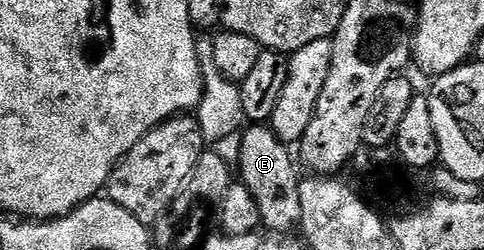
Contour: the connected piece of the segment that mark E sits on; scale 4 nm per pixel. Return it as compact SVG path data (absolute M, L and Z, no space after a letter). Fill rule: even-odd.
M252 124L249 125L247 129L243 131L243 133L241 133L241 156L238 163L238 178L239 181L243 184L243 186L246 187L247 190L250 192L250 196L254 196L254 200L258 204L258 212L260 213L261 223L263 223L265 227L269 226L269 228L272 229L269 231L272 232L288 232L291 231L288 230L291 228L291 226L293 226L293 228L299 227L300 217L302 216L302 196L300 195L300 184L302 181L302 174L299 174L299 172L296 171L297 159L294 157L294 154L293 154L294 159L292 159L292 154L288 150L291 149L289 149L286 143L283 140L281 140L281 138L279 138L279 136L276 133L274 133L274 131L272 131L271 125Z

